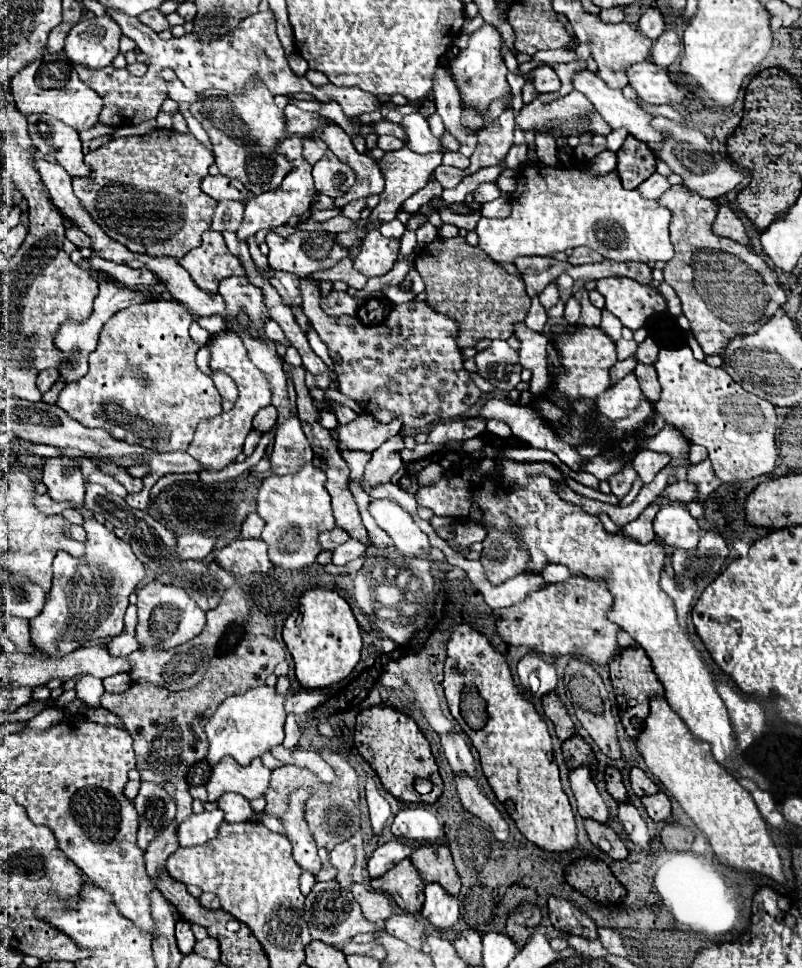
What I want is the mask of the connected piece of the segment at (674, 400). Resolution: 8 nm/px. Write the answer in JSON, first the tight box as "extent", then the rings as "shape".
{"extent":[654,346,778,482],"shape":[[[682,346],[676,350],[662,348],[658,352],[654,368],[658,372],[658,380],[662,386],[662,396],[654,404],[654,412],[662,416],[668,424],[676,426],[690,444],[700,444],[708,450],[708,460],[712,462],[714,474],[722,482],[742,482],[748,478],[766,476],[774,470],[774,464],[778,460],[778,448],[774,442],[774,434],[778,430],[774,404],[746,392],[722,368],[710,368],[708,364],[696,360],[690,346]]]}

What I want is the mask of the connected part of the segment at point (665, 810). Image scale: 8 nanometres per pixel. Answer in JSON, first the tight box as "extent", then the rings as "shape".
{"extent":[642,792,670,822],"shape":[[[658,792],[654,796],[644,796],[642,806],[646,808],[648,816],[654,822],[666,822],[670,818],[670,800],[664,792]]]}

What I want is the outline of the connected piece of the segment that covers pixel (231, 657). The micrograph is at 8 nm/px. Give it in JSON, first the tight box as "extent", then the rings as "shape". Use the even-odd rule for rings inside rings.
{"extent":[102,636,284,826],"shape":[[[258,636],[254,640],[244,640],[240,642],[240,646],[236,648],[236,652],[222,656],[222,658],[214,658],[208,666],[208,672],[204,674],[204,680],[200,680],[194,688],[190,690],[182,690],[182,692],[170,692],[166,688],[158,688],[150,682],[134,682],[126,692],[122,694],[110,694],[106,692],[102,696],[102,706],[114,714],[118,714],[126,726],[126,730],[130,732],[130,736],[134,738],[134,750],[136,750],[136,768],[140,772],[140,780],[142,782],[150,782],[150,784],[158,784],[162,786],[166,792],[172,794],[174,802],[176,802],[176,826],[180,826],[180,822],[184,822],[186,818],[192,816],[192,796],[188,794],[188,784],[186,784],[186,772],[192,764],[200,762],[206,756],[206,734],[204,734],[204,726],[208,722],[208,718],[216,712],[216,708],[228,698],[228,696],[236,696],[236,694],[244,694],[250,688],[258,688],[264,686],[266,678],[274,672],[276,664],[284,660],[284,648],[276,642],[270,640],[266,636]]]}

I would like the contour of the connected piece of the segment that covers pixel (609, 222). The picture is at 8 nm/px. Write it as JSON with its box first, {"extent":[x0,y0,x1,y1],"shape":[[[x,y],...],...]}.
{"extent":[476,162,674,264],"shape":[[[542,162],[526,164],[518,174],[518,186],[512,200],[512,214],[508,218],[480,218],[476,232],[480,248],[498,264],[514,264],[520,256],[552,256],[568,248],[588,246],[608,260],[616,262],[668,262],[674,258],[674,248],[668,236],[670,210],[660,208],[654,200],[642,200],[636,190],[624,190],[616,170],[606,176],[594,176],[588,166],[584,168],[550,168]]]}

